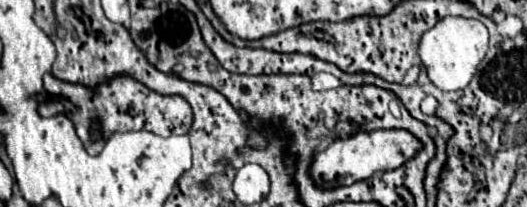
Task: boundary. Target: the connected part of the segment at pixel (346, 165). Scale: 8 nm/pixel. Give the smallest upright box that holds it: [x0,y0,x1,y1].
[309,130,421,188]

